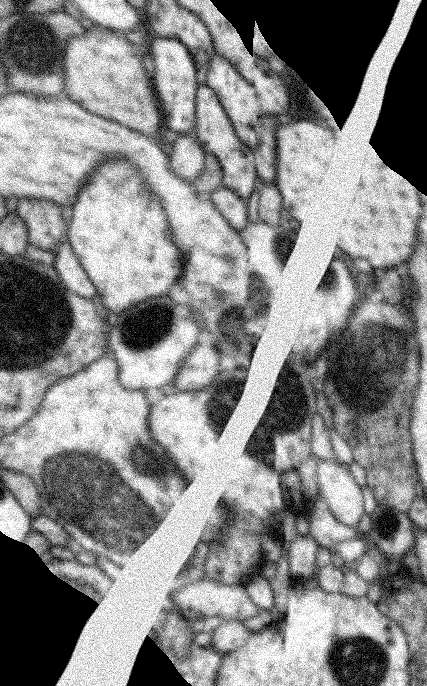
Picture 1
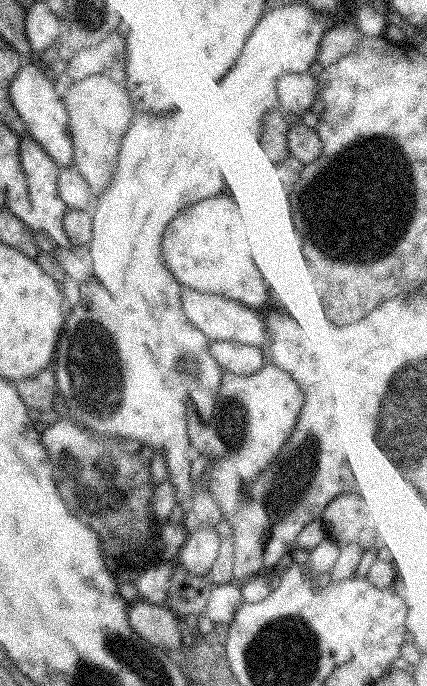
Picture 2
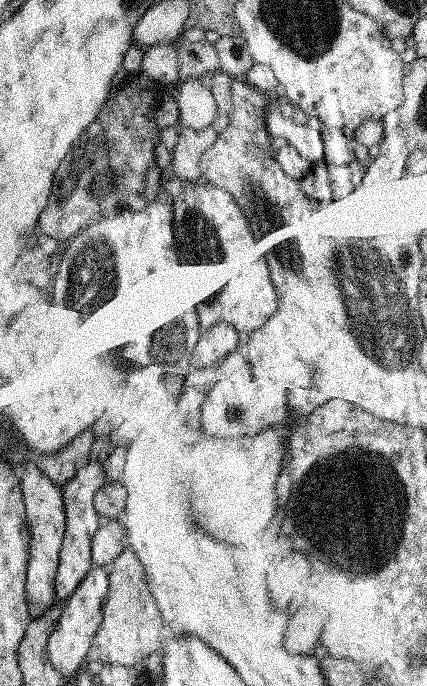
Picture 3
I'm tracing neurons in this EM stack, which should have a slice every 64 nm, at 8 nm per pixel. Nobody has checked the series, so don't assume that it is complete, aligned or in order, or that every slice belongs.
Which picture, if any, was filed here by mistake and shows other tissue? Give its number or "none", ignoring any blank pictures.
none

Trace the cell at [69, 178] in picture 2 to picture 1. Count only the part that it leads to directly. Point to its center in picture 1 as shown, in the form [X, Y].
[187, 161]

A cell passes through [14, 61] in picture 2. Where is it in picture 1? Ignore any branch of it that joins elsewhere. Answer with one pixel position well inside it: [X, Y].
[165, 19]

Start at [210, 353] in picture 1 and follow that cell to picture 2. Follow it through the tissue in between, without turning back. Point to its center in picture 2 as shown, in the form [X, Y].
[241, 357]

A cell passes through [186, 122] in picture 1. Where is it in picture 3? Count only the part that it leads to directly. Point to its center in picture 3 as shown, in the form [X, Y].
[82, 618]

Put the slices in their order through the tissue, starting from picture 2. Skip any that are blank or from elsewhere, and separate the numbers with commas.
2, 3, 1

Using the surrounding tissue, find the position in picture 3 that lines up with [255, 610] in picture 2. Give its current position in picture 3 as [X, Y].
[266, 59]

